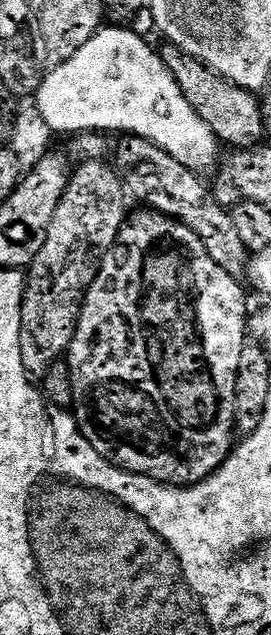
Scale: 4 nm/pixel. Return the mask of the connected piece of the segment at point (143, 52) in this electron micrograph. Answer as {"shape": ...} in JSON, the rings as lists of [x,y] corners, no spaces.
{"shape":[[[104,26],[94,33],[86,46],[79,48],[69,61],[63,62],[40,81],[34,95],[35,111],[45,119],[53,133],[76,132],[75,134],[109,134],[124,132],[133,137],[146,139],[172,155],[180,163],[193,170],[210,168],[216,162],[216,151],[222,148],[221,141],[206,126],[206,122],[190,106],[186,94],[178,86],[174,74],[160,57],[159,51],[151,48],[142,37],[128,26]]]}

